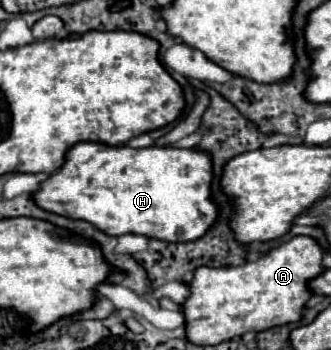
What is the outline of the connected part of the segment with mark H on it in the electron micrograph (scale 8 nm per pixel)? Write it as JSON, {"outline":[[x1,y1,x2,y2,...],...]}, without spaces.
{"outline":[[75,143,67,149,65,161,59,171,45,179,39,189,33,193,37,207,49,213,57,213,71,219,83,219,95,225,107,235,125,235,135,233,149,239,163,241,191,241,207,233,207,227,215,223,217,209,209,199,211,183,211,159,199,155,191,149,173,149,173,147,145,147,133,149,129,145,111,147,103,143]]}

